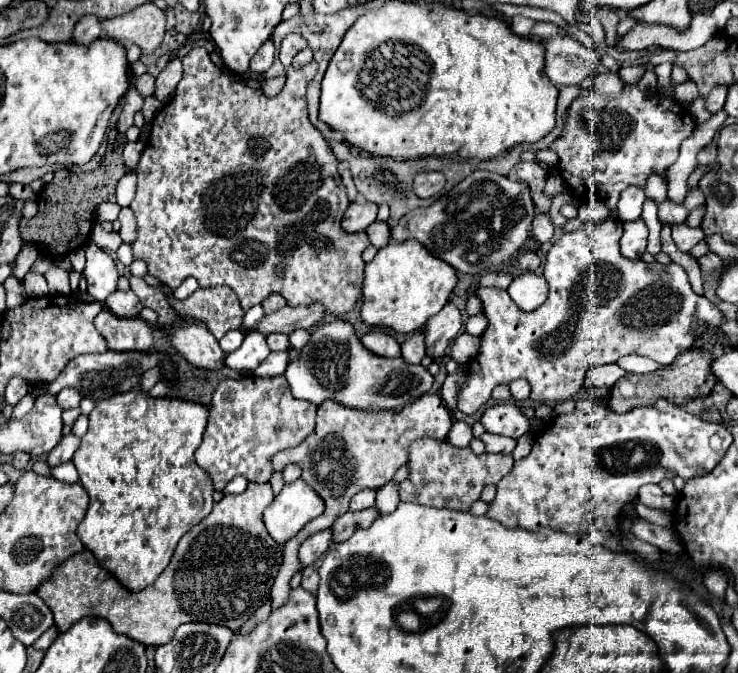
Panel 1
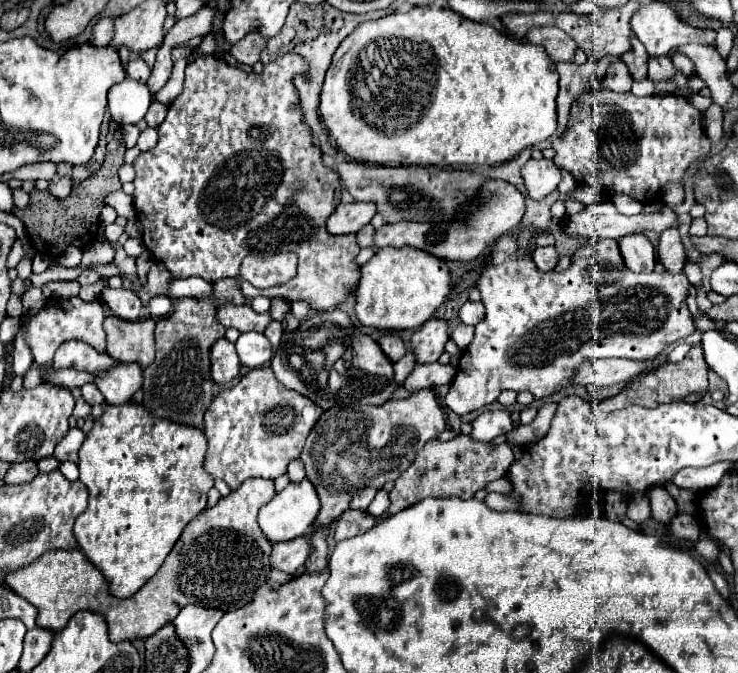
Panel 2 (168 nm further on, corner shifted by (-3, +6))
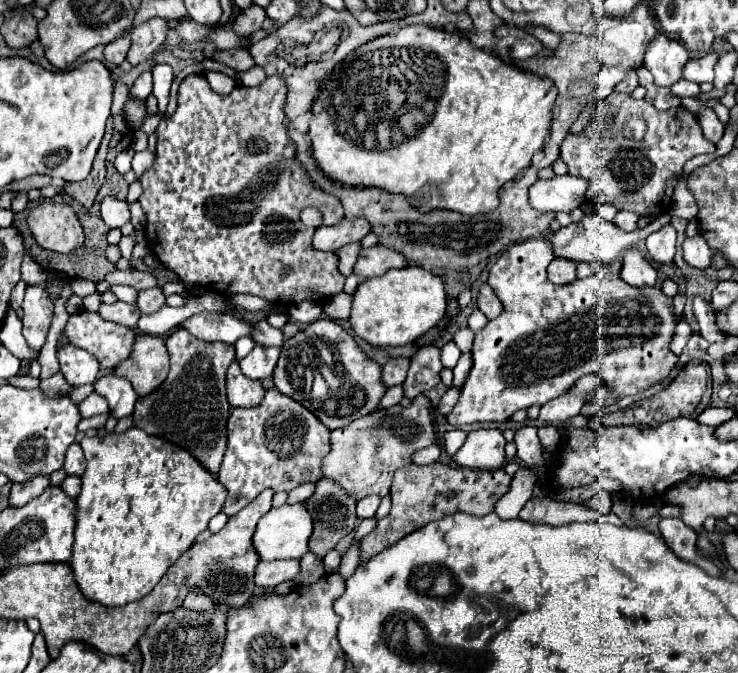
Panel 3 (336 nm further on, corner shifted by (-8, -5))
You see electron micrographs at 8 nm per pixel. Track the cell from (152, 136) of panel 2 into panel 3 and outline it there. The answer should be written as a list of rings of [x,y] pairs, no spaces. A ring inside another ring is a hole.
[[[144,150],[144,152],[136,152],[136,156],[134,156],[134,160],[132,160],[132,170],[136,172],[136,176],[140,178],[152,164],[154,164],[154,152],[150,152],[150,150]]]

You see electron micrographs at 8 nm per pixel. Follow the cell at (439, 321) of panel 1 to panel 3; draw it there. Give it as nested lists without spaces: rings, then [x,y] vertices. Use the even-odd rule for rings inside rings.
[[[436,346],[420,348],[410,360],[408,378],[404,382],[404,396],[414,400],[418,394],[432,390],[440,382],[440,370],[440,350]]]

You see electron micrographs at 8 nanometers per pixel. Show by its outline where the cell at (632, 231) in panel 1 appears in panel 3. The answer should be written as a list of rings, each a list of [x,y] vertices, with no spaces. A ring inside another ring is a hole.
[[[628,250],[624,254],[624,266],[622,266],[620,278],[634,288],[654,286],[656,270],[652,268],[652,264],[644,258],[644,254],[640,250]]]

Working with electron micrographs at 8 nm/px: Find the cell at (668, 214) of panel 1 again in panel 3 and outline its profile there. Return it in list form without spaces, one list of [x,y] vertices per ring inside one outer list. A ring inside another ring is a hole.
[[[582,204],[580,208],[586,210],[586,216],[582,222],[578,224],[570,224],[566,228],[560,228],[556,232],[548,232],[544,236],[546,242],[550,242],[552,252],[556,258],[566,258],[566,260],[574,260],[574,262],[600,262],[600,264],[612,264],[616,260],[616,256],[624,254],[632,244],[646,240],[652,232],[656,232],[662,224],[666,224],[668,220],[660,220],[654,218],[646,228],[638,228],[636,232],[624,232],[620,228],[616,228],[612,222],[606,222],[600,214],[596,214],[594,210],[590,210],[586,204]]]

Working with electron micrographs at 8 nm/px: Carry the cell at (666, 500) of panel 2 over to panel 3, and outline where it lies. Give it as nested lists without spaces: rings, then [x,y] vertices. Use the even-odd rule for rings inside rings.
[[[662,518],[660,520],[660,534],[668,548],[686,562],[694,562],[710,576],[720,576],[720,570],[712,564],[710,558],[702,558],[702,554],[696,548],[696,532],[690,530],[680,518]]]

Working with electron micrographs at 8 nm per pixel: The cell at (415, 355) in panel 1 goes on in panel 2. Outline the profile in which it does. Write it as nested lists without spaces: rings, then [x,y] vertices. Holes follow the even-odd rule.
[[[407,351],[407,355],[395,363],[395,373],[397,373],[397,383],[403,385],[403,381],[407,379],[407,375],[413,371],[417,359],[415,359],[415,353],[413,351]]]

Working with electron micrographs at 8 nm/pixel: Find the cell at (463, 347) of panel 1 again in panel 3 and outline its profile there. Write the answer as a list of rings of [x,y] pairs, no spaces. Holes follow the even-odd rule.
[[[470,328],[458,330],[458,332],[454,334],[454,344],[460,348],[460,352],[470,352],[472,342],[474,342],[474,332],[472,332]]]

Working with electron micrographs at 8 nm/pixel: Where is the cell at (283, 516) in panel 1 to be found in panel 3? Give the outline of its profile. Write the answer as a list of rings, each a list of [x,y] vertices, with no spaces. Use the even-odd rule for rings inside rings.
[[[284,504],[280,508],[272,508],[266,516],[260,518],[256,532],[252,536],[256,554],[260,560],[290,560],[296,558],[300,560],[308,552],[308,538],[312,534],[312,516],[304,508],[304,504]]]

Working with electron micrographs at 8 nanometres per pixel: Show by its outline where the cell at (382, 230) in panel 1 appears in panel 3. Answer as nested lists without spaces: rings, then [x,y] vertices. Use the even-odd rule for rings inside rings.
[[[346,244],[344,248],[340,248],[336,252],[338,256],[338,268],[340,268],[340,274],[342,276],[350,276],[352,274],[352,268],[354,268],[354,262],[356,262],[356,256],[360,254],[360,244]]]

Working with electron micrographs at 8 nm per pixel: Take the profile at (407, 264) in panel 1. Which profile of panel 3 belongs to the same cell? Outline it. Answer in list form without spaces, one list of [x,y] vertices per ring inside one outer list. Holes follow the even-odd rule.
[[[400,268],[364,280],[352,296],[350,326],[372,346],[406,346],[436,326],[446,314],[446,292],[438,276],[424,268]]]

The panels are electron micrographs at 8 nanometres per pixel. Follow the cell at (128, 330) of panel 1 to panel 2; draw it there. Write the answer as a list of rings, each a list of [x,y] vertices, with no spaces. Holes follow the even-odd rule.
[[[105,317],[103,329],[107,333],[107,353],[121,363],[151,365],[155,357],[153,319],[123,321],[119,317]]]

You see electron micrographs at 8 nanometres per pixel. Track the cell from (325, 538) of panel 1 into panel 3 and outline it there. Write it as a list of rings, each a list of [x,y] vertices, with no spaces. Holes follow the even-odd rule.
[[[274,560],[274,562],[260,562],[254,572],[256,586],[278,586],[280,582],[294,580],[294,576],[300,572],[298,560]]]

